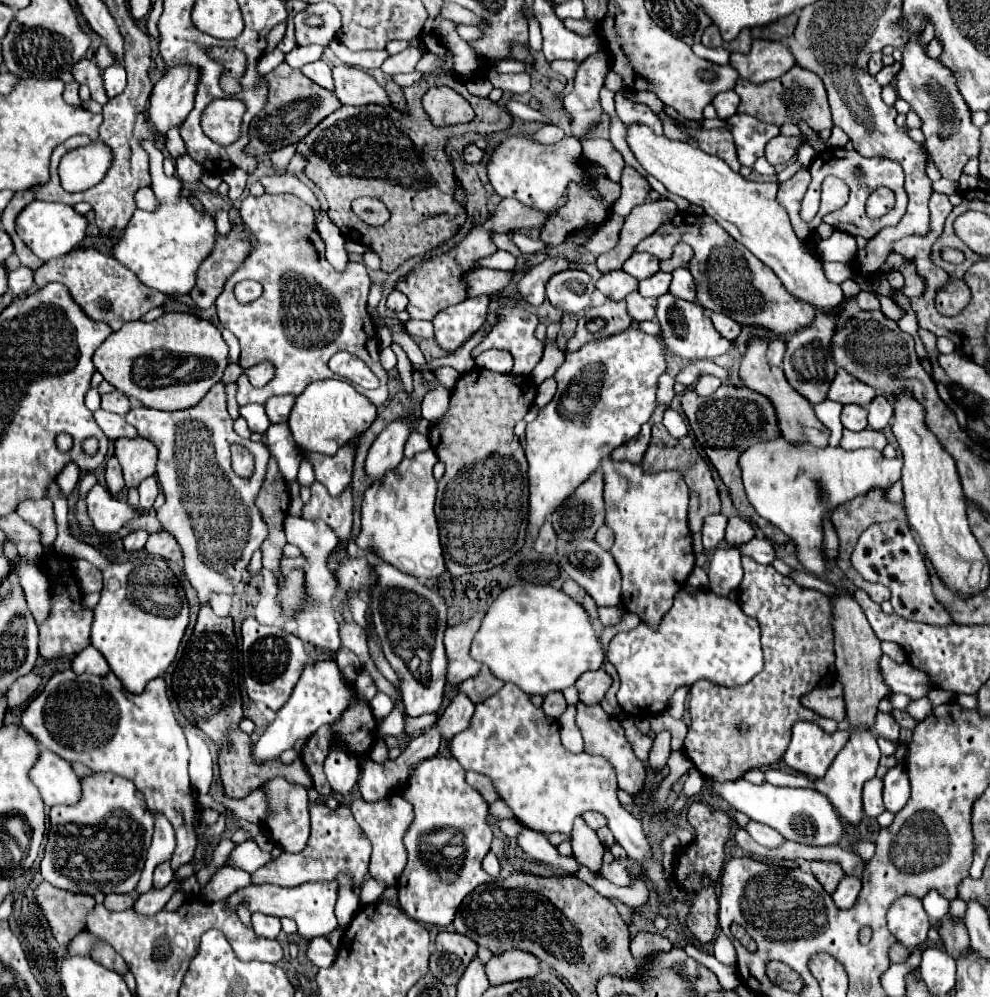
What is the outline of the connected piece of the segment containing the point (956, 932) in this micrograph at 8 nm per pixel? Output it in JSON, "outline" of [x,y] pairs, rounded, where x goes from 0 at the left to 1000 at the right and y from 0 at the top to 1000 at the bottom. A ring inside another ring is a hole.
{"outline":[[[955,918],[946,926],[946,934],[959,958],[963,958],[963,954],[975,954],[975,950],[979,950],[979,938],[973,924],[963,924],[959,918]]]}

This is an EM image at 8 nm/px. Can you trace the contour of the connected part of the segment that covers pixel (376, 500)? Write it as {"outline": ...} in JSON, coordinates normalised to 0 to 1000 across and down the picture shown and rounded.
{"outline":[[[437,450],[421,454],[417,460],[407,460],[399,470],[377,482],[367,496],[365,535],[359,541],[361,549],[367,553],[377,549],[391,565],[419,579],[443,579],[449,573],[443,529],[437,515],[441,494],[437,466],[441,462]]]}

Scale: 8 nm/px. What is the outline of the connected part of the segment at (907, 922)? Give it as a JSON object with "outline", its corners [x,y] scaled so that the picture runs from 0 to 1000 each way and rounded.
{"outline":[[[912,898],[900,908],[896,916],[896,930],[908,948],[924,952],[936,944],[936,934],[940,926],[930,908],[930,902],[922,898]]]}

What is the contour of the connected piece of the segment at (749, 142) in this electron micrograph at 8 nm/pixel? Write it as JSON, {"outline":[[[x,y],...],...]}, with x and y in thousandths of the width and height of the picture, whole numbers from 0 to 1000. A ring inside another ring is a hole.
{"outline":[[[740,115],[734,123],[742,137],[746,161],[753,168],[761,168],[761,163],[771,155],[773,145],[789,133],[783,125],[775,125],[759,115]]]}

